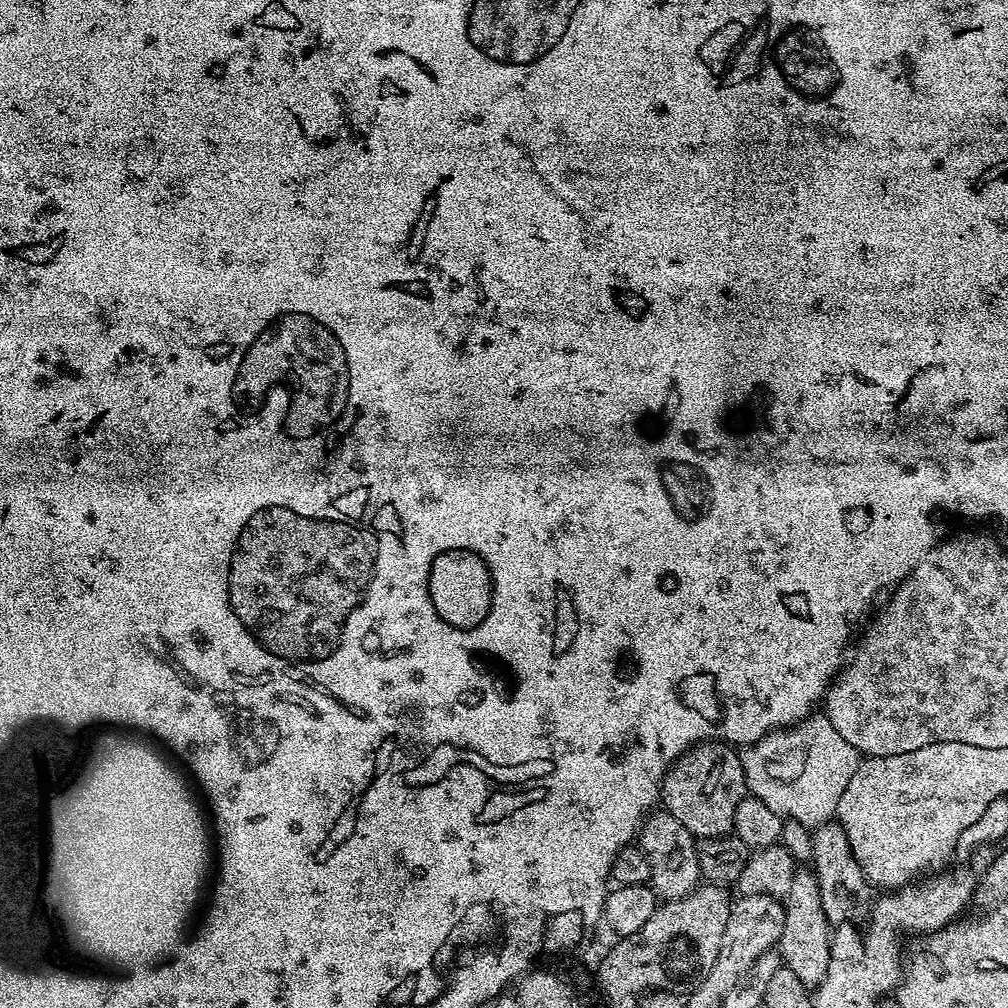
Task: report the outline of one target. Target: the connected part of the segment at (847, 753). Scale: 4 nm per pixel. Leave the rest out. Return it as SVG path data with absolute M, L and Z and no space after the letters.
M813 714L807 720L769 732L758 743L749 744L739 753L746 774L748 791L757 796L774 814L796 819L809 830L827 824L835 817L842 790L850 786L850 778L860 769L862 753L827 718Z

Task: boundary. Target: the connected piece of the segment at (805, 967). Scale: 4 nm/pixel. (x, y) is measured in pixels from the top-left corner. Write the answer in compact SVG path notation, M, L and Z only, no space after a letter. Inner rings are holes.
M797 870L786 897L784 925L778 951L783 967L794 970L794 978L798 978L798 982L802 982L809 990L820 987L830 966L834 932L833 929L828 929L828 920L830 916L824 911L815 871Z

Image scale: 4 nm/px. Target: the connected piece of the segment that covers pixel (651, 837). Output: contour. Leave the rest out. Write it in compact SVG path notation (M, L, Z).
M656 810L640 825L638 847L650 866L650 887L661 901L680 900L690 895L702 880L701 853L696 853L697 837L669 812Z

